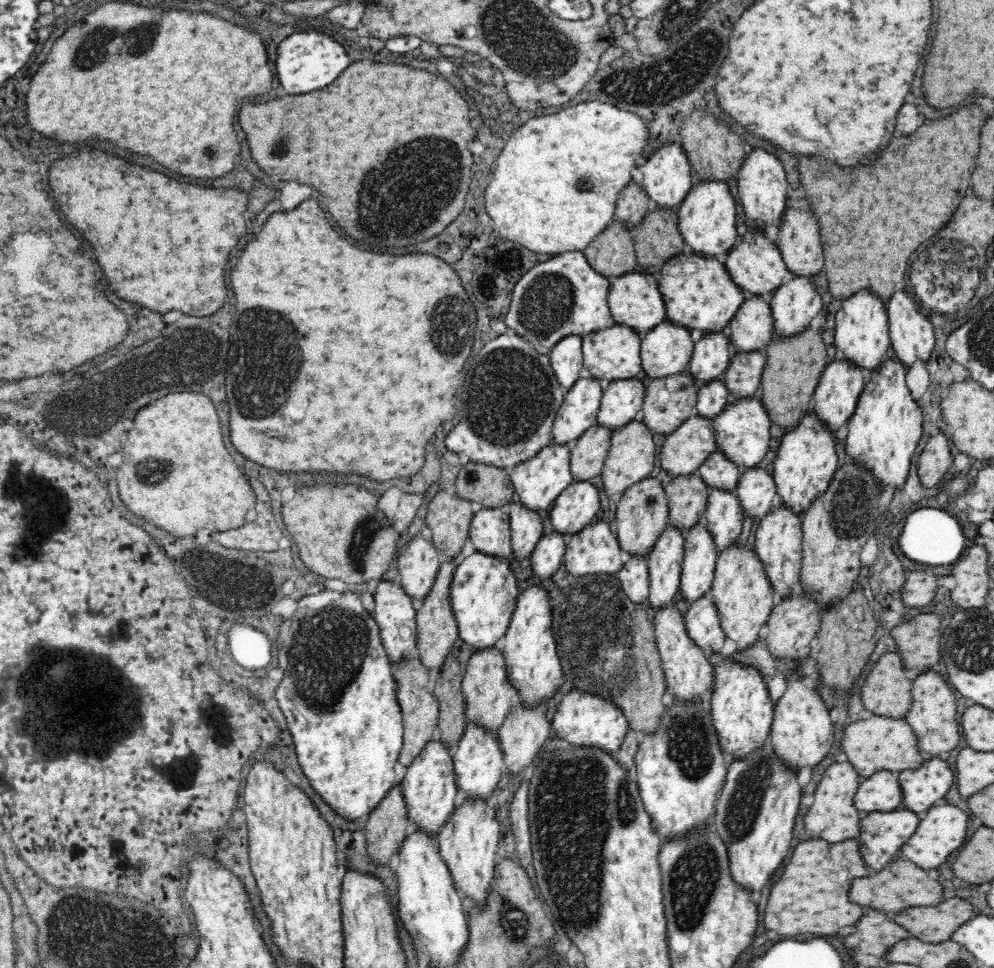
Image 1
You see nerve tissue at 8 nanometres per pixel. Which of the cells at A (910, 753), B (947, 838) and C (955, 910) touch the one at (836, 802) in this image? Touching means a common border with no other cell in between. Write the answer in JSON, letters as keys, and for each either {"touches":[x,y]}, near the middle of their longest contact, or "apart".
{"A":{"touches":[855,769]},"B":"apart","C":"apart"}

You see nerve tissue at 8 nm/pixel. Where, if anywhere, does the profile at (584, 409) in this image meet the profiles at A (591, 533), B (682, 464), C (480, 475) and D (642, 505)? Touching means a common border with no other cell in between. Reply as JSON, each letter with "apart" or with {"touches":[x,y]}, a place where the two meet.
{"A":"apart","B":"apart","C":"apart","D":"apart"}

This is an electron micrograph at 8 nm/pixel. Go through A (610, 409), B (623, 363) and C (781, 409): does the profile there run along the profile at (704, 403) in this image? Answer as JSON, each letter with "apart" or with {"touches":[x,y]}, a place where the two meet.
{"A":"apart","B":"apart","C":"apart"}

